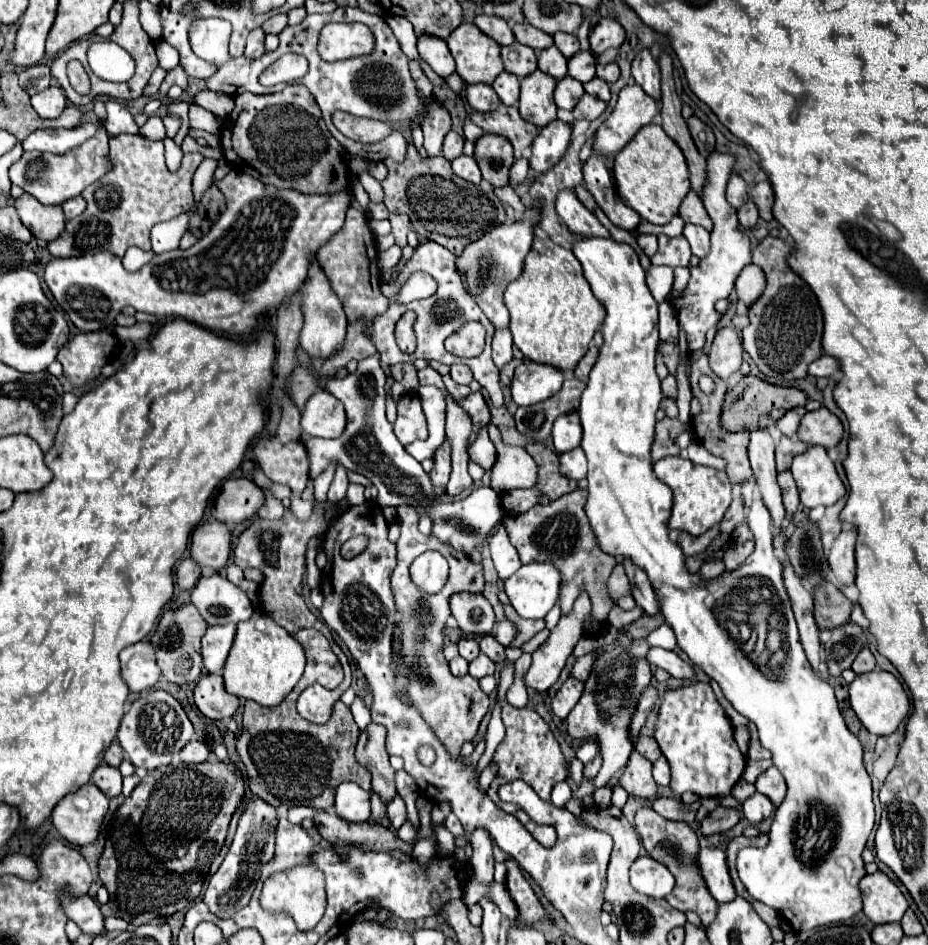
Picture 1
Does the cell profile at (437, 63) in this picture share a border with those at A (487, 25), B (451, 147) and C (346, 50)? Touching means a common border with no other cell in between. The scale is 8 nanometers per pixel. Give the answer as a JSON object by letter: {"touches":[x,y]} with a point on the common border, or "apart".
{"A":"apart","B":"apart","C":"apart"}

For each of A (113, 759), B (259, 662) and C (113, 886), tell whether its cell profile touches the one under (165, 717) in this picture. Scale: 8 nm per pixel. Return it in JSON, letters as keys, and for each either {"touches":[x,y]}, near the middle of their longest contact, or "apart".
{"A":{"touches":[120,746]},"B":"apart","C":{"touches":[162,767]}}

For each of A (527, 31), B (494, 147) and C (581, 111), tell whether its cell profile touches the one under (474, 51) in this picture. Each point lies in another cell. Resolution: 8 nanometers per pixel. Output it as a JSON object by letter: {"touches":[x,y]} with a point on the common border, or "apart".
{"A":"apart","B":"apart","C":"apart"}

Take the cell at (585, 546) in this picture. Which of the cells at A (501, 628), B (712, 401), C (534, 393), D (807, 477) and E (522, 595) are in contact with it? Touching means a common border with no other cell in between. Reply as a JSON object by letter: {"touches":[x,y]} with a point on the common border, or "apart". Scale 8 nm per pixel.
{"A":"apart","B":"apart","C":"apart","D":"apart","E":{"touches":[556,568]}}

